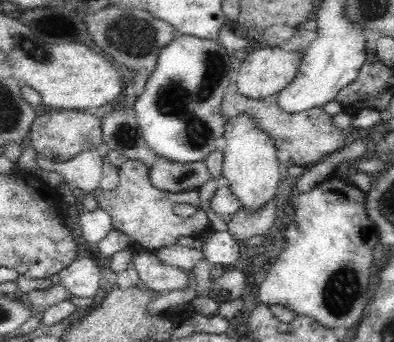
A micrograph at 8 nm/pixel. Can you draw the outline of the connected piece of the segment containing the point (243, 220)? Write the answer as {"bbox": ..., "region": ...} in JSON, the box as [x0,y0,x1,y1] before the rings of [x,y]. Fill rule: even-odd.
{"bbox":[228,195,281,242],"region":[[[276,195],[259,210],[241,209],[233,215],[232,221],[228,224],[228,232],[238,242],[246,241],[252,236],[258,236],[258,234],[266,234],[274,224],[276,211],[281,203],[281,198]]]}

